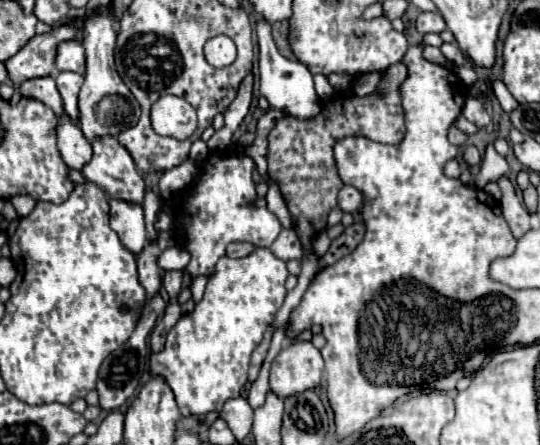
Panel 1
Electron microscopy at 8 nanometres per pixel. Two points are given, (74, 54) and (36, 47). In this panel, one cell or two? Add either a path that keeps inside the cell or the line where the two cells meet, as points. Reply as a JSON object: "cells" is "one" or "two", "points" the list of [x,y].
{"cells":"two","points":[[57,72],[55,66],[55,54],[59,42],[80,38]]}

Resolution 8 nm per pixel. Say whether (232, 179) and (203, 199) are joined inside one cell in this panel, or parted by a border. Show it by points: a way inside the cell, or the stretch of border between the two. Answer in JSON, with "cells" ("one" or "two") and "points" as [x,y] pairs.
{"cells":"one","points":[[221,195]]}

